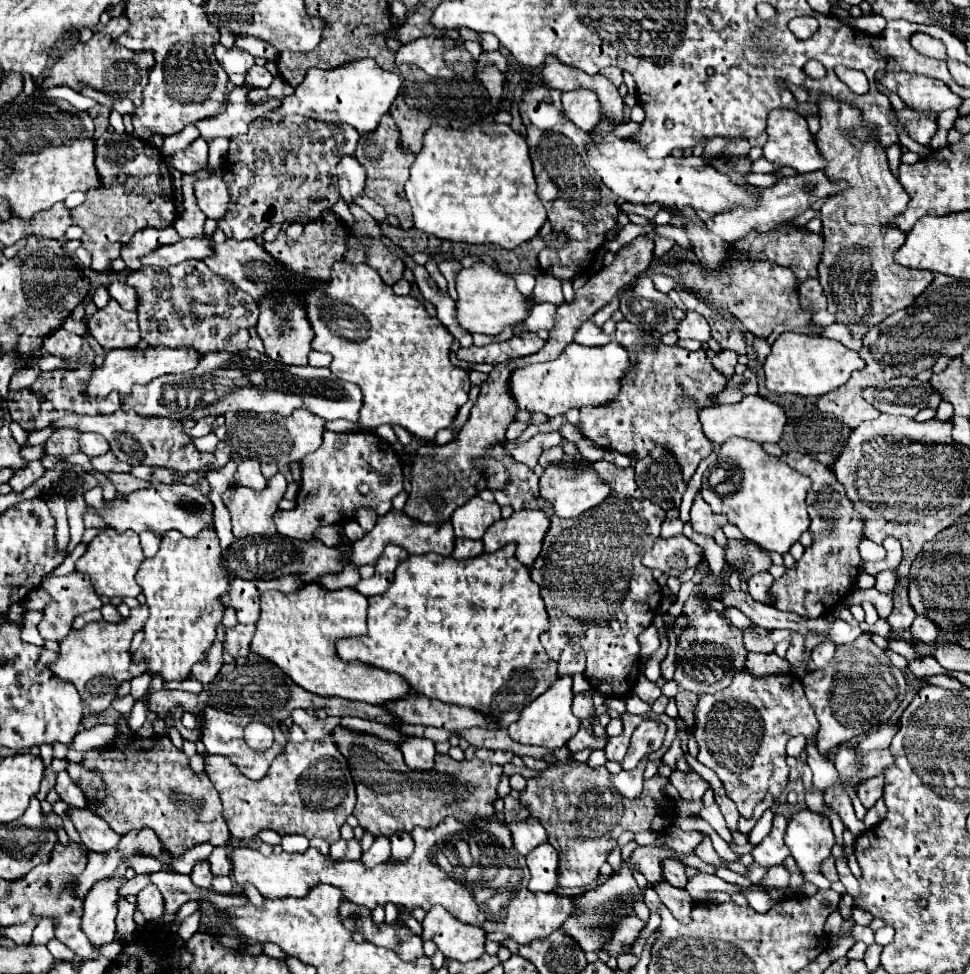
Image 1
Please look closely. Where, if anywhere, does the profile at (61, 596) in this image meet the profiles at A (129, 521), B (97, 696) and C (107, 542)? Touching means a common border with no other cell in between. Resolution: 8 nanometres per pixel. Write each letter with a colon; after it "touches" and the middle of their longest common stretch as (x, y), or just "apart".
A: apart
B: touches (66, 636)
C: touches (89, 580)

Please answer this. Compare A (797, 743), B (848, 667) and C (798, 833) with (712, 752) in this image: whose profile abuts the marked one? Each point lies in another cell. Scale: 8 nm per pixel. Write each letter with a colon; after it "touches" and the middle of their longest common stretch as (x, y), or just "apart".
A: touches (791, 737)
B: touches (811, 706)
C: apart

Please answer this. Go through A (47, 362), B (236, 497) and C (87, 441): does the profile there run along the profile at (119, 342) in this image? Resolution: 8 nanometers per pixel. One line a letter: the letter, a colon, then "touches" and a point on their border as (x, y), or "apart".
A: apart
B: apart
C: apart

